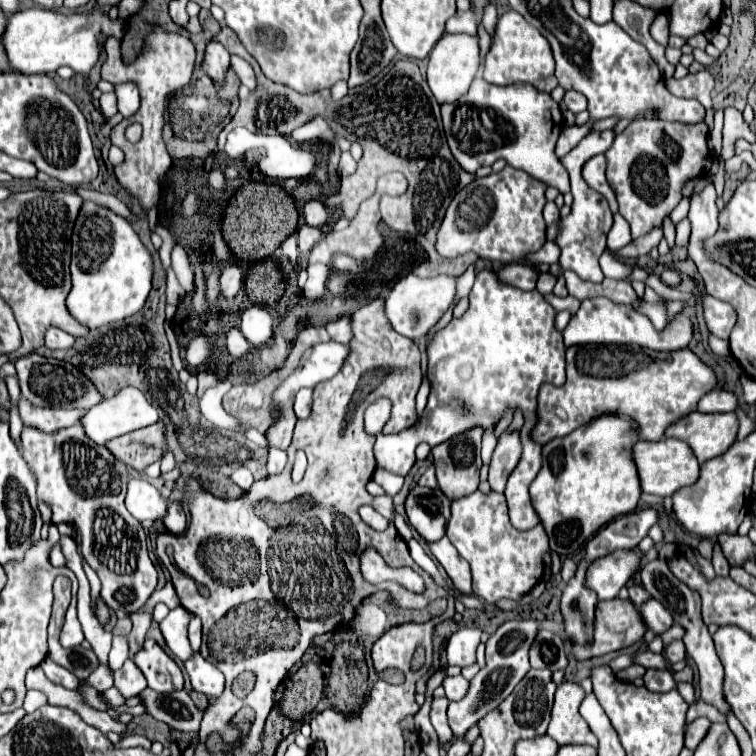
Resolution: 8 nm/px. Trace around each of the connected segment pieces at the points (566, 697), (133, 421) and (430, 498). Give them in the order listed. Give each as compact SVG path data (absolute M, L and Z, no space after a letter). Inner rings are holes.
M564 681L562 685L558 685L552 707L552 719L546 731L558 745L568 745L568 743L592 745L592 747L598 745L598 739L578 713L584 695L586 693L578 683Z
M126 387L126 389L120 389L116 395L106 397L98 405L90 407L84 413L84 417L80 419L80 425L86 433L86 437L90 437L90 441L104 445L106 441L110 441L114 437L126 435L130 431L136 431L136 429L142 429L148 425L154 425L156 421L158 421L158 409L144 397L144 393L136 387Z
M412 487L406 497L406 515L418 535L432 543L446 535L446 521L450 519L450 499L440 489Z

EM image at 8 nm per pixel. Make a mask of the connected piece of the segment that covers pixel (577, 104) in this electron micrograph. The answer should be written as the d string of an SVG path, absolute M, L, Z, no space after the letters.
M566 91L564 95L564 103L572 113L580 113L586 107L586 97L578 91Z

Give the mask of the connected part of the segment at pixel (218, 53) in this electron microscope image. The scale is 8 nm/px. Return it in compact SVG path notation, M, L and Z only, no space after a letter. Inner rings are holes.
M212 41L206 47L206 59L204 59L206 75L210 75L212 81L222 83L228 67L230 67L230 53L224 49L224 45L220 45L218 41Z

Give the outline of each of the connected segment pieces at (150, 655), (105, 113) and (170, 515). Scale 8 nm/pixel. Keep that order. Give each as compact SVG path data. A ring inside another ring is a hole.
M146 639L140 653L136 653L134 663L144 673L148 687L159 693L180 691L184 688L184 677L180 667L166 651L154 641Z
M102 93L102 97L98 99L100 101L100 113L102 113L102 117L104 119L110 119L110 117L114 117L116 113L118 113L118 109L116 109L116 97L114 97L114 93Z
M172 503L168 507L168 513L164 517L164 525L166 529L173 534L181 534L187 528L187 515L180 503Z

